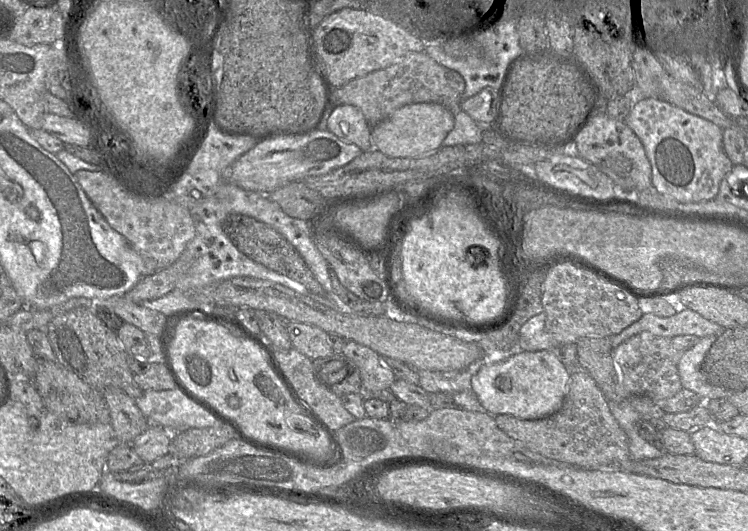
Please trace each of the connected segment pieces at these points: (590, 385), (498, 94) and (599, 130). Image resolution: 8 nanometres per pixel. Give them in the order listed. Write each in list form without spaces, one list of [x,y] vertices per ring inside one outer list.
[[[571,370],[567,394],[561,408],[554,414],[536,419],[523,420],[509,414],[495,417],[497,426],[511,438],[523,443],[530,450],[547,458],[570,463],[574,467],[584,469],[619,468],[630,458],[628,438],[620,427],[608,406],[608,401],[594,379],[584,370]]]
[[[485,87],[479,93],[463,100],[461,110],[481,126],[489,126],[500,110],[503,93],[498,89]]]
[[[596,113],[577,136],[572,151],[595,165],[625,193],[638,193],[652,187],[651,165],[642,142],[624,122],[613,119],[606,113]]]

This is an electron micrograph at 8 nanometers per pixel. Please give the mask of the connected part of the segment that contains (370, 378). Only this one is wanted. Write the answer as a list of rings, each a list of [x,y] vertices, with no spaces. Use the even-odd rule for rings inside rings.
[[[347,341],[342,354],[358,367],[362,381],[362,395],[383,394],[389,391],[396,380],[393,372],[384,363],[383,357],[370,348],[354,341]]]

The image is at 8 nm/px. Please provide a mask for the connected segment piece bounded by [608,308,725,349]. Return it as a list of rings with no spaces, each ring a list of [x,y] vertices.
[[[686,308],[670,317],[658,317],[653,313],[643,313],[639,320],[619,334],[608,338],[611,347],[614,349],[630,337],[644,331],[660,337],[694,335],[703,338],[709,335],[719,337],[724,330],[719,324],[709,321],[697,312]]]

